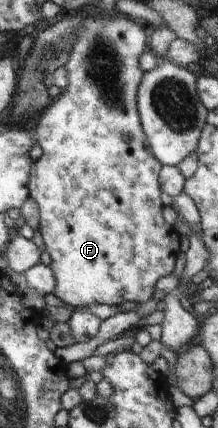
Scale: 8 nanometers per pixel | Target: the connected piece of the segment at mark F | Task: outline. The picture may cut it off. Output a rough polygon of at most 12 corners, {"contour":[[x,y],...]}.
{"contour":[[85,16],[29,196],[52,292],[153,298],[177,264],[138,112],[143,28]]}

